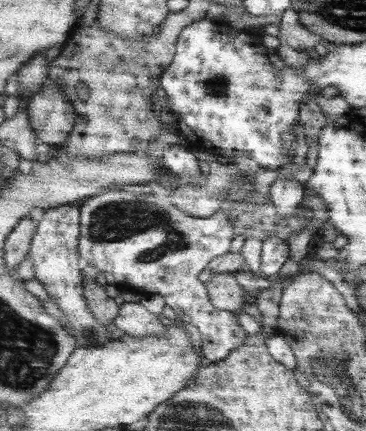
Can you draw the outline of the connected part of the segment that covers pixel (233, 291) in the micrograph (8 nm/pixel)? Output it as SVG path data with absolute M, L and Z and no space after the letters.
M215 273L207 282L207 288L212 303L222 311L235 312L248 302L243 289L229 273Z

